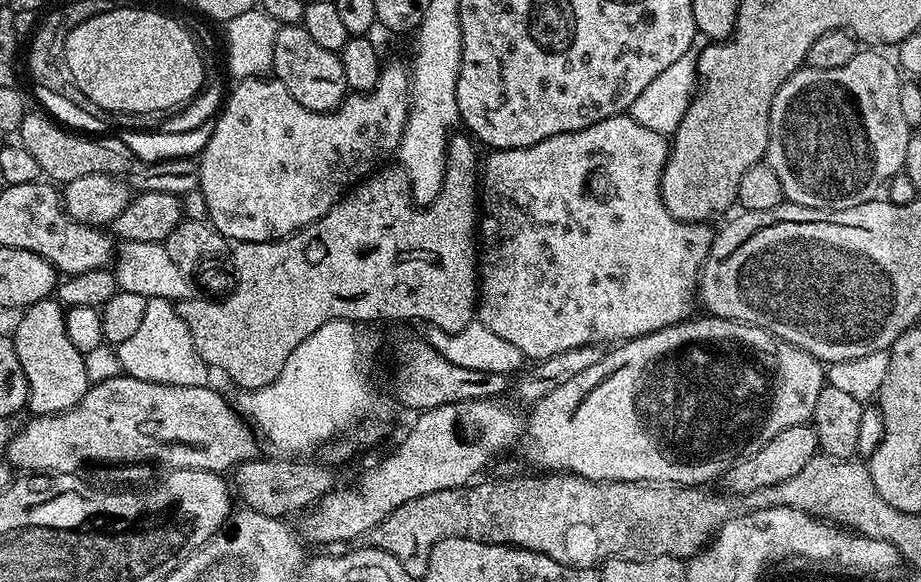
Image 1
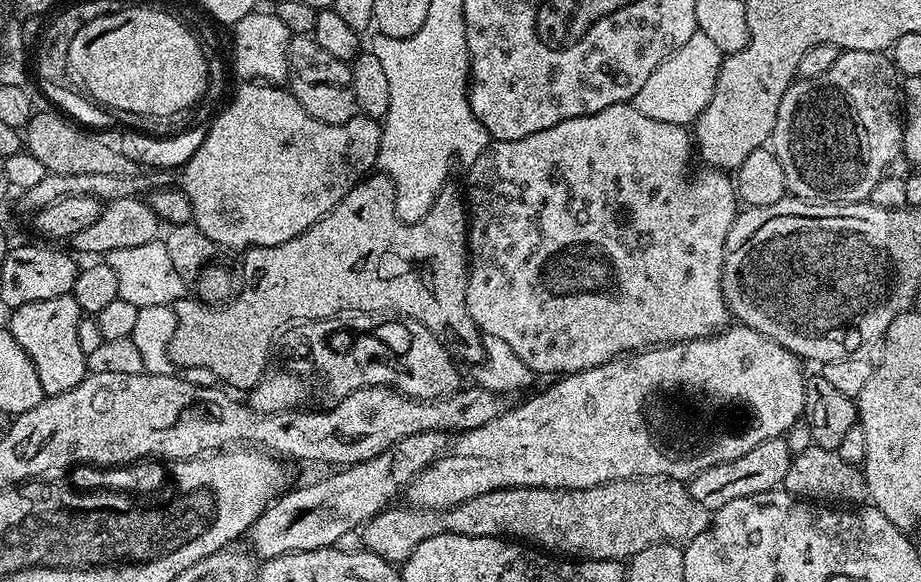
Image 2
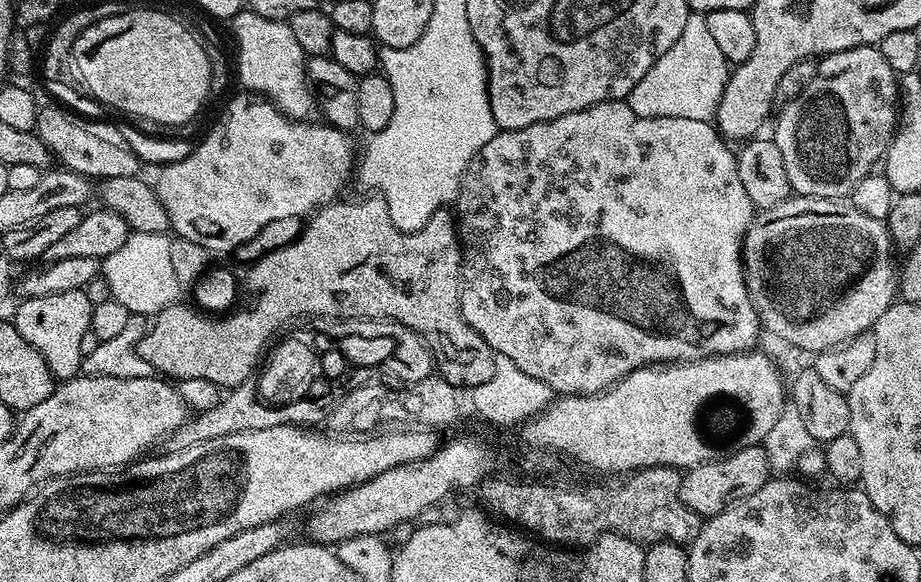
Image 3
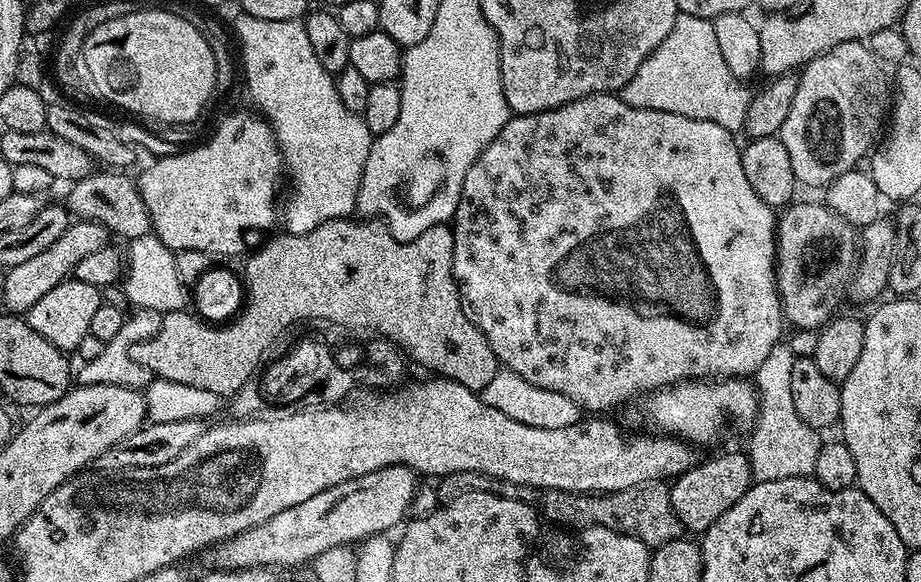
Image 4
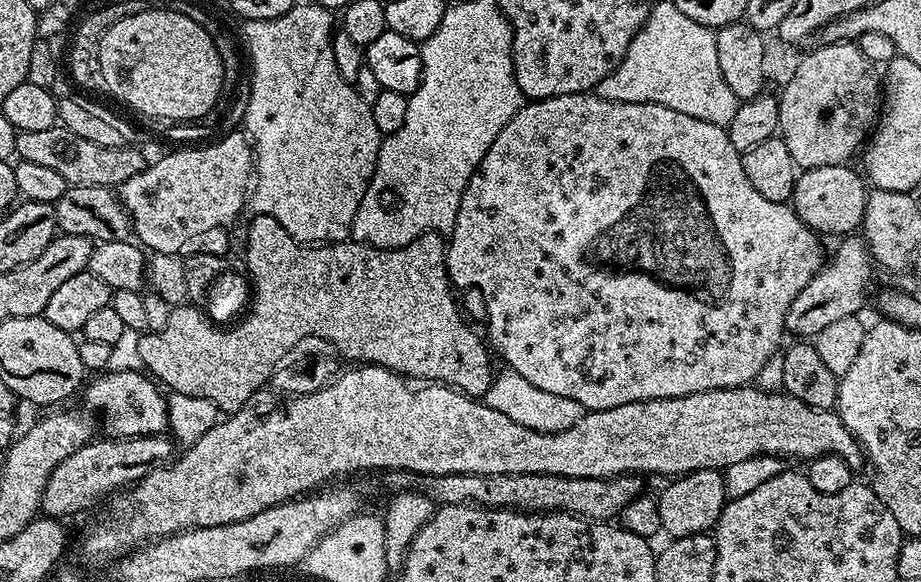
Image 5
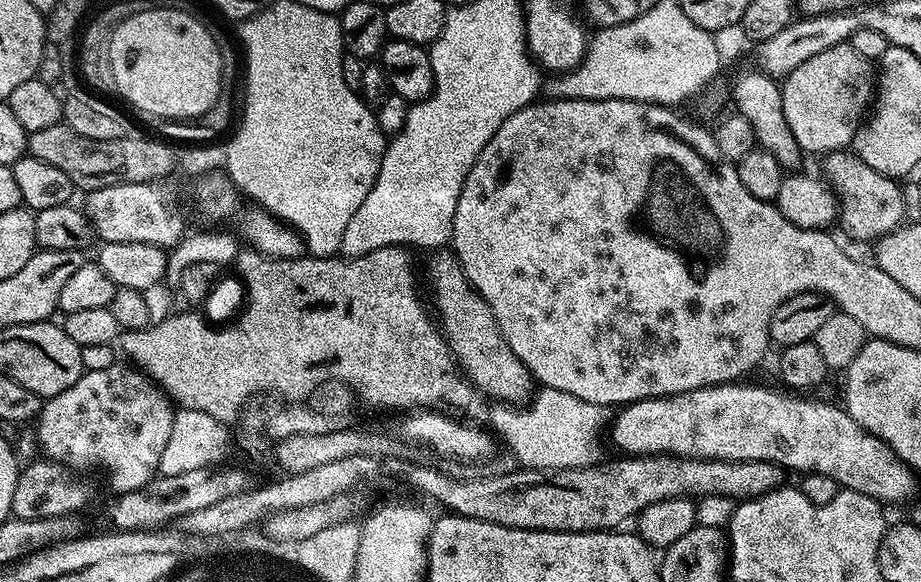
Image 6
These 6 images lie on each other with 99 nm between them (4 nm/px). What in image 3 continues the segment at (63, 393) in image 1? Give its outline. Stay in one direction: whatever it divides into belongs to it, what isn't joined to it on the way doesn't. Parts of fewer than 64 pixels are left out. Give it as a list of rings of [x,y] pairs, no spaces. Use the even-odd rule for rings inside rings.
[[[85,289],[66,290],[66,294],[46,294],[42,298],[24,298],[19,301],[14,319],[18,334],[46,358],[50,374],[57,381],[73,380],[81,375],[82,338],[86,335],[92,317],[92,302]]]

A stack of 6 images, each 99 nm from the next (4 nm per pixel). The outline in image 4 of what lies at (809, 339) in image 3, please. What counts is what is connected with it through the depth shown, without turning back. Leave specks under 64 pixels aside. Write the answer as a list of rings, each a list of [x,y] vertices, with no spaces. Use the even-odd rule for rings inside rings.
[[[793,202],[779,213],[778,223],[776,226],[776,289],[780,295],[780,308],[784,311],[785,321],[789,325],[792,324],[796,328],[812,328],[811,330],[819,330],[833,319],[834,311],[828,304],[832,304],[836,300],[836,295],[840,291],[849,287],[850,281],[853,279],[854,273],[858,268],[858,232],[853,225],[848,224],[838,214],[834,214],[834,210],[828,208],[827,203],[820,202],[820,204],[799,204]]]

